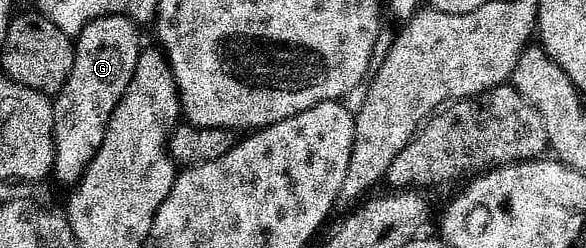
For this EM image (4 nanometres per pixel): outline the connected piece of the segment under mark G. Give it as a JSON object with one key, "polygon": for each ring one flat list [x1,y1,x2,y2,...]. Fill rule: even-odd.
{"polygon":[[116,16,97,22,78,37,71,79,53,102,56,109,53,174,56,179,80,183,101,149,113,112,121,104,137,72,141,53,138,30,131,19]]}

